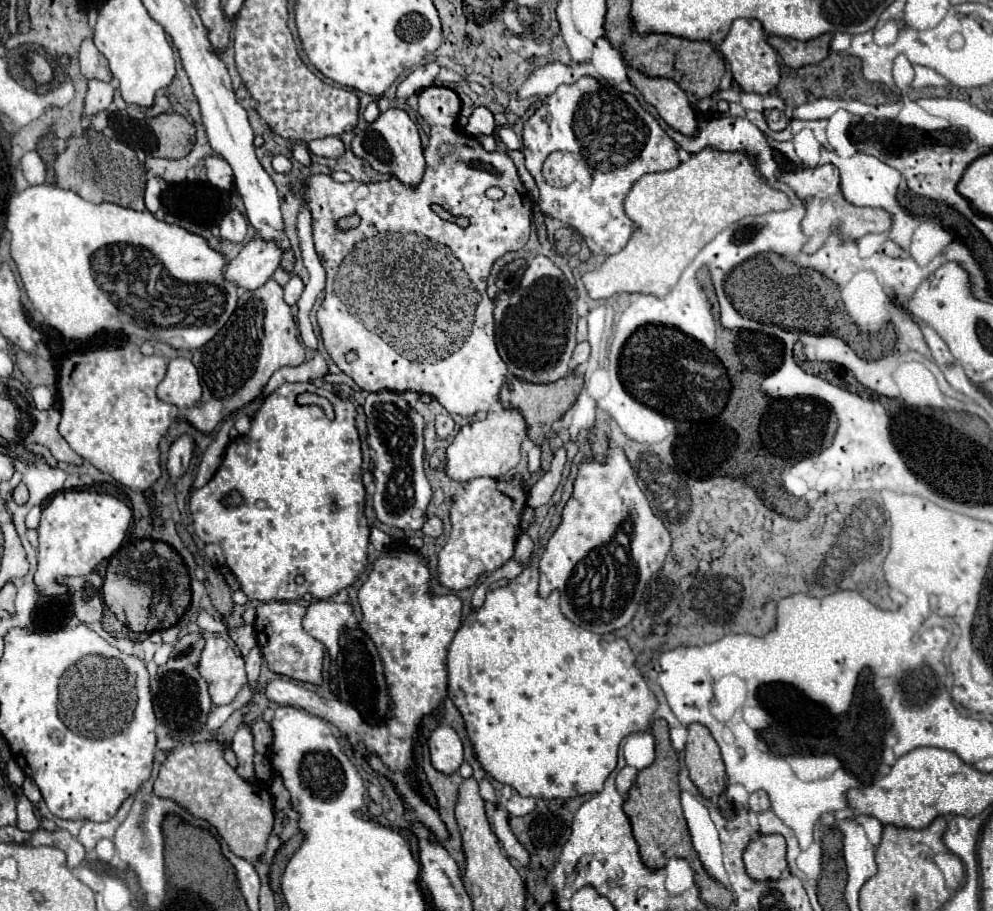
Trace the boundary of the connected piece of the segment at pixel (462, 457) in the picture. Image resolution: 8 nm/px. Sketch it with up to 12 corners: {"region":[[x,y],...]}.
{"region":[[514,409],[458,431],[444,473],[500,479],[520,461],[526,423]]}

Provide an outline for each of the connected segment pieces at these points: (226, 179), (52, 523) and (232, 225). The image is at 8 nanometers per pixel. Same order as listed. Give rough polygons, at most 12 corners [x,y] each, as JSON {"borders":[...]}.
{"borders":[[[206,157],[208,181],[214,187],[234,187],[232,169],[222,157]],[[60,491],[42,511],[44,595],[60,575],[90,575],[124,541],[128,505]],[[236,209],[220,219],[220,235],[246,239],[246,219]]]}

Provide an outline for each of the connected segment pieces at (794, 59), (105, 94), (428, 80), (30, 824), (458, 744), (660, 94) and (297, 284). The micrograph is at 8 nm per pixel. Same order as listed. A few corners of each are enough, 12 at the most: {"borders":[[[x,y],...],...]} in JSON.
{"borders":[[[832,35],[810,41],[768,37],[788,67],[826,59]],[[88,81],[82,113],[82,129],[90,119],[108,111],[114,85]],[[434,61],[412,71],[396,89],[406,101],[430,87],[438,75]],[[18,795],[16,827],[32,833],[40,827],[30,801]],[[448,725],[428,737],[430,763],[452,775],[462,765],[462,741]],[[628,67],[644,101],[676,131],[694,137],[696,115],[674,81]],[[290,277],[284,287],[284,301],[290,307],[298,303],[302,295],[300,277]]]}

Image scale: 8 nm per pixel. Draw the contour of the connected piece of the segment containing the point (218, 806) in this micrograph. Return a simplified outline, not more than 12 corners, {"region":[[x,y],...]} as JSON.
{"region":[[216,739],[170,751],[154,795],[216,827],[236,857],[260,861],[272,795],[242,781]]}

